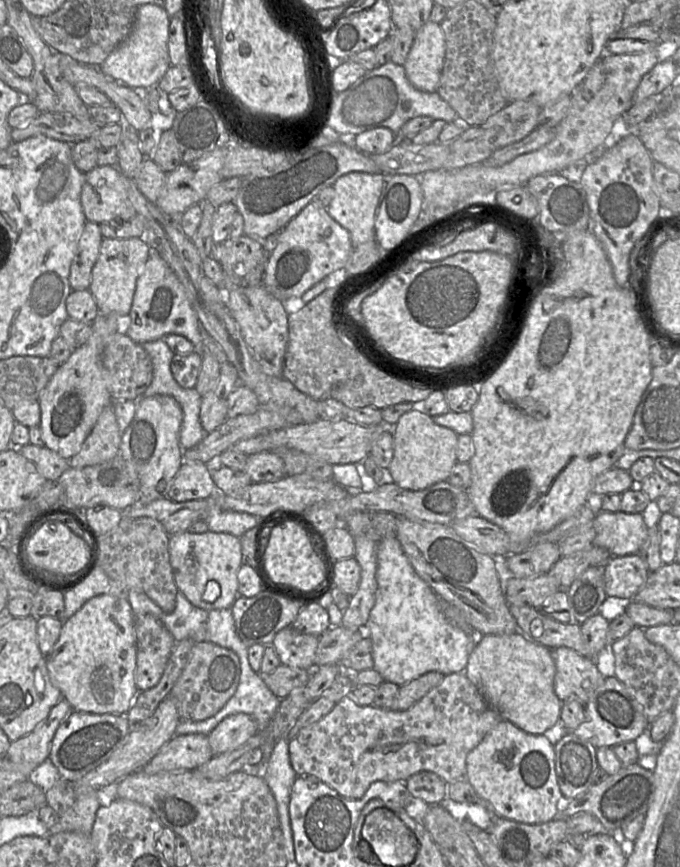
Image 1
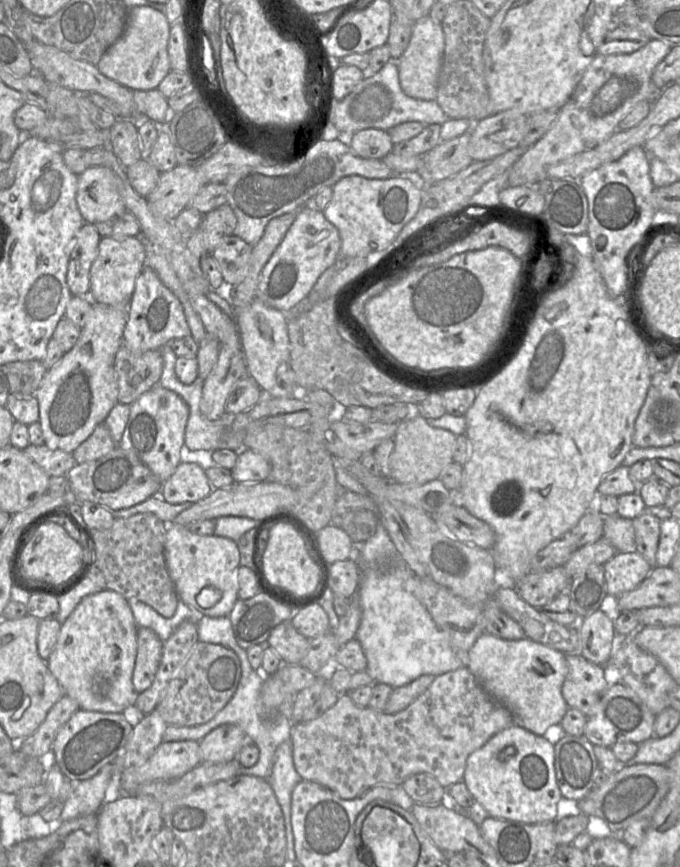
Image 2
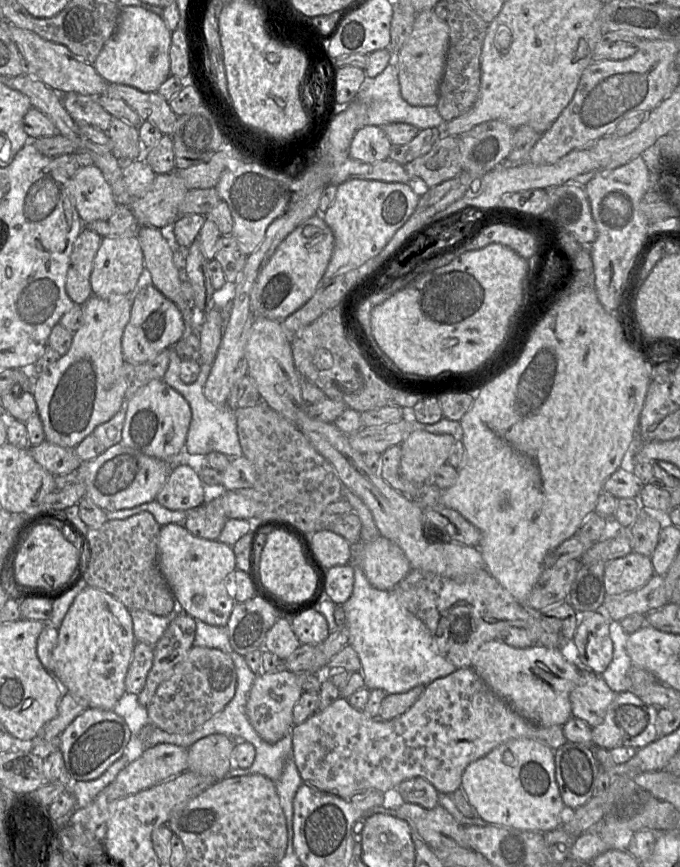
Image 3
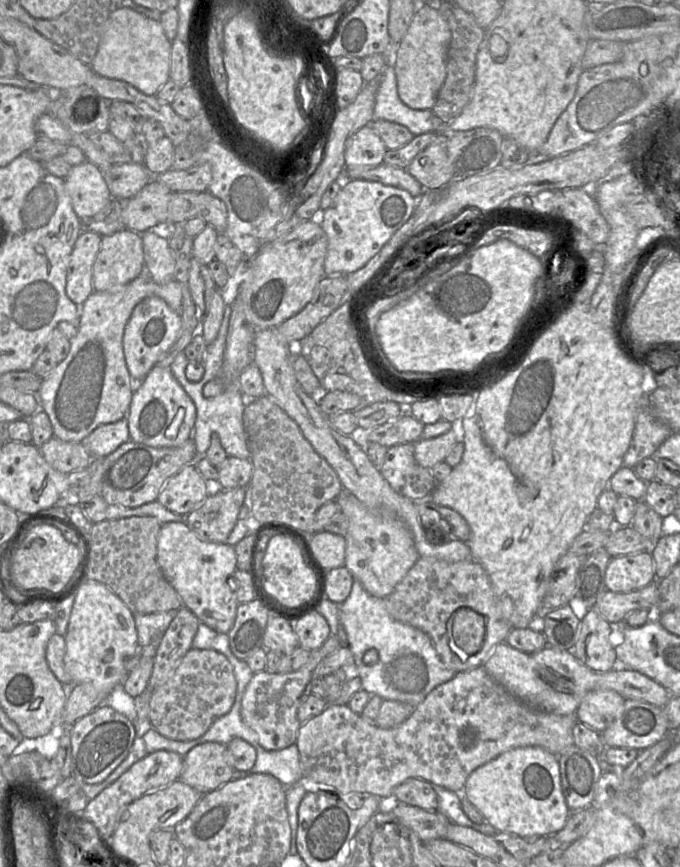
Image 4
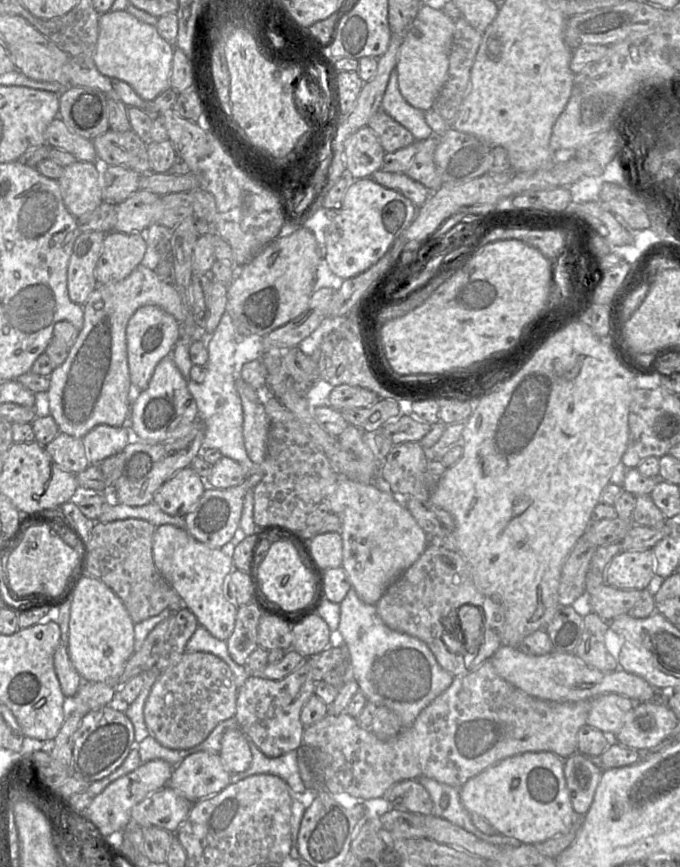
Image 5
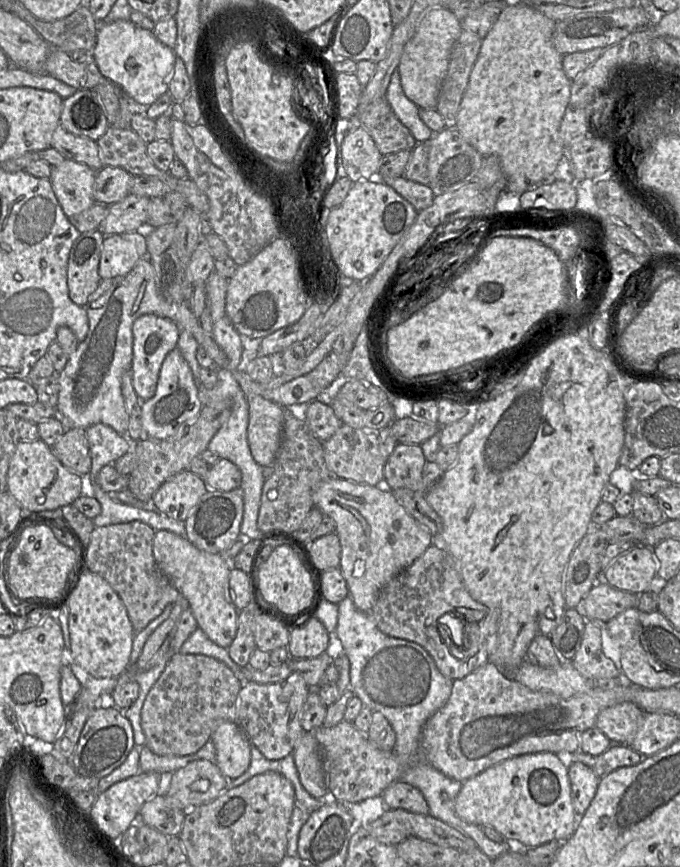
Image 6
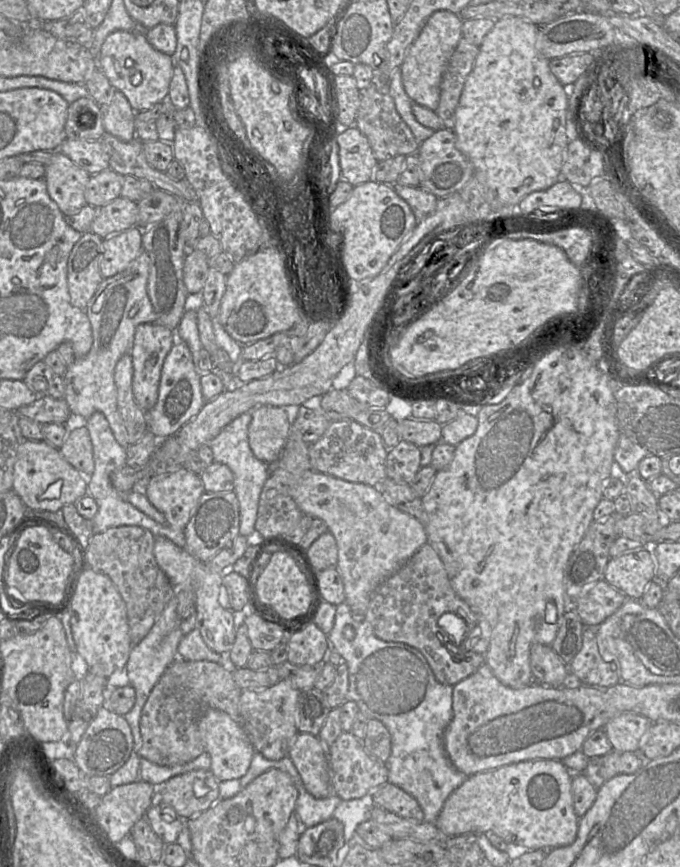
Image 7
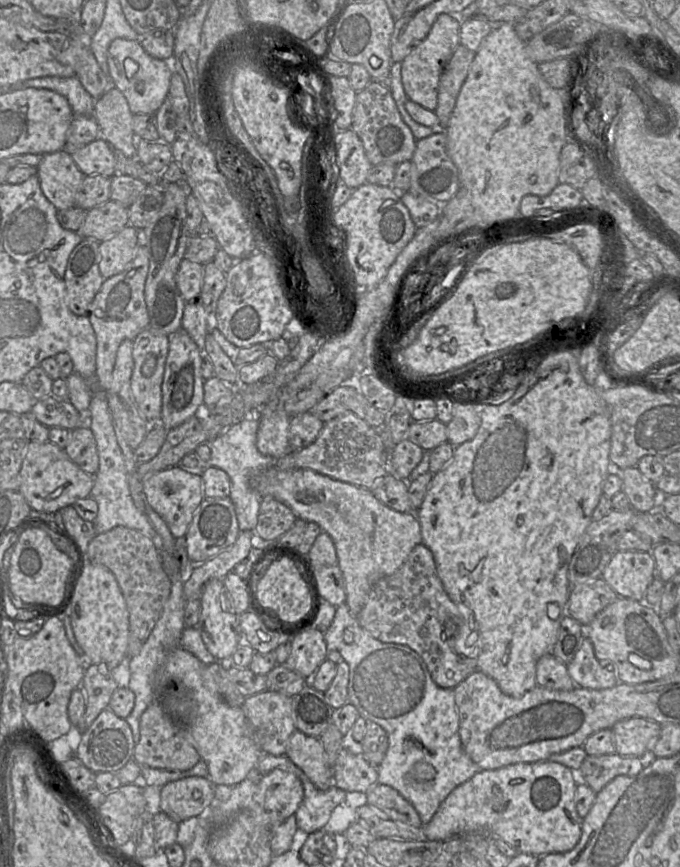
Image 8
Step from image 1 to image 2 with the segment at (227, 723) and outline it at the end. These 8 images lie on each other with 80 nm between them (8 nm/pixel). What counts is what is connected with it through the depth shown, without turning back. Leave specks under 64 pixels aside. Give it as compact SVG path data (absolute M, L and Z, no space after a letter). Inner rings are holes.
M220 725L199 741L201 760L214 763L228 762L237 758L244 745L252 743L238 725Z

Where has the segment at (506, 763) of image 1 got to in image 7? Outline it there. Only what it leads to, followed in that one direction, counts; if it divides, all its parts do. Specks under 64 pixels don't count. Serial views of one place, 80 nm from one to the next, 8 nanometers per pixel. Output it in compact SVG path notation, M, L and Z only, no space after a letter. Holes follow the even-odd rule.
M528 760L521 761L514 764L509 764L497 768L495 770L481 772L472 776L469 776L461 786L453 791L446 799L442 810L440 811L434 824L436 827L448 837L454 837L462 834L485 834L487 832L493 832L507 844L517 844L525 846L530 850L550 850L559 847L565 847L571 845L577 837L579 817L576 815L573 806L573 798L571 792L571 781L573 773L570 772L560 760Z

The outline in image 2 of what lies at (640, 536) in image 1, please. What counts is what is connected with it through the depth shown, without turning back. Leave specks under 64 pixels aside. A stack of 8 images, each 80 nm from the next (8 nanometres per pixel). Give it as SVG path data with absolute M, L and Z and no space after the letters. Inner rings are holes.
M619 515L605 516L602 538L618 553L635 552L635 531L632 519Z

